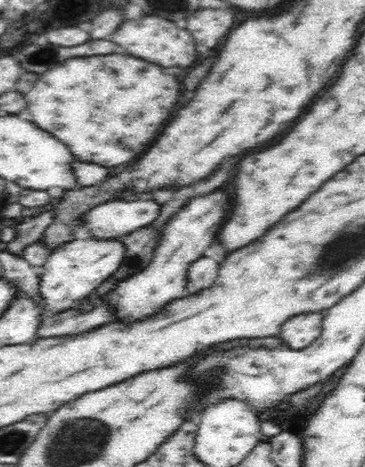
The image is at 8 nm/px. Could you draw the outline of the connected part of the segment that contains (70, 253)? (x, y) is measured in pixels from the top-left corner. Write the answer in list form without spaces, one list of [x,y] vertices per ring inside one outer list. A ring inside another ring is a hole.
[[[93,236],[73,237],[62,247],[51,251],[40,279],[42,308],[48,313],[60,313],[75,307],[78,299],[89,297],[122,264],[126,248],[117,239],[97,239]]]

